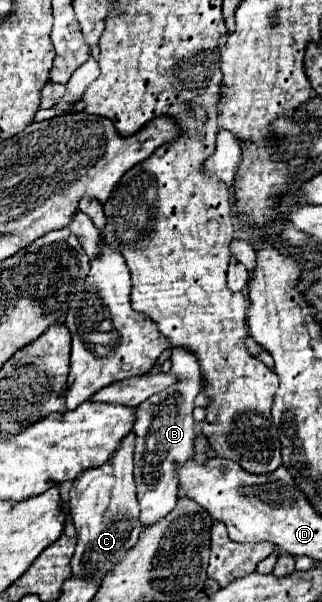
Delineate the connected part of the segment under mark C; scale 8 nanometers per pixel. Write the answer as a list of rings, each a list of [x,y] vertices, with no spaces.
[[[131,431],[121,439],[115,453],[103,465],[83,471],[73,481],[69,511],[77,529],[77,547],[71,559],[71,571],[75,577],[101,581],[139,539],[139,531],[143,527],[139,523],[139,503],[135,499],[133,449],[135,435]]]

